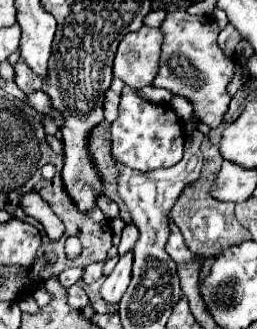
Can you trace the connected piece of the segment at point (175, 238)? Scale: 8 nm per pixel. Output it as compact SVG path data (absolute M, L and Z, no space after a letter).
M173 222L169 224L169 240L167 240L167 244L165 244L165 250L169 252L169 256L171 256L177 264L185 264L185 262L191 262L191 260L197 258L195 254L189 252L189 248L185 246L185 240L183 240L179 228L177 228Z

